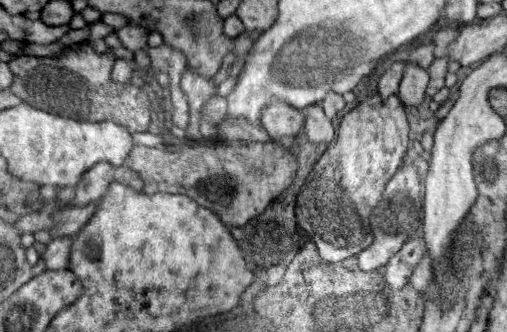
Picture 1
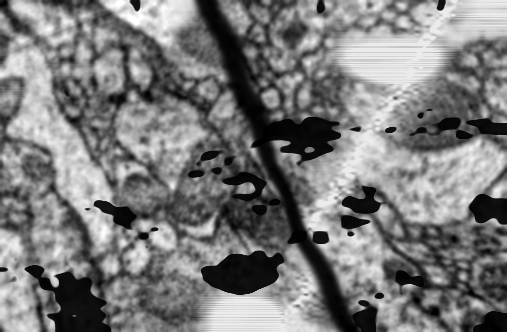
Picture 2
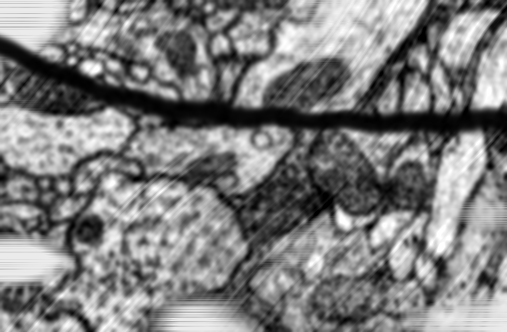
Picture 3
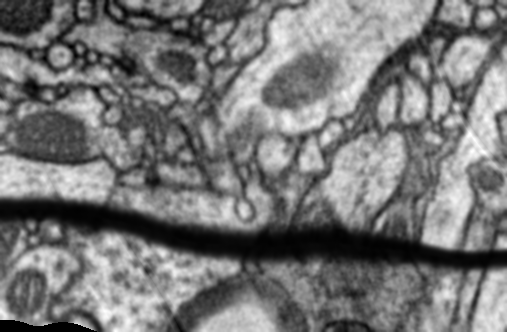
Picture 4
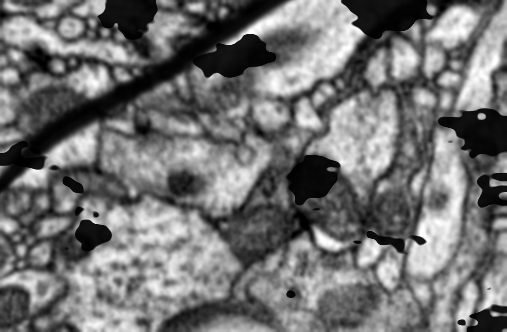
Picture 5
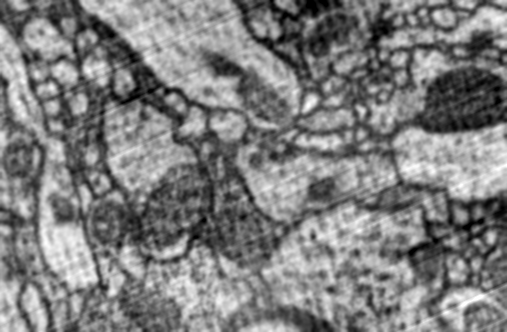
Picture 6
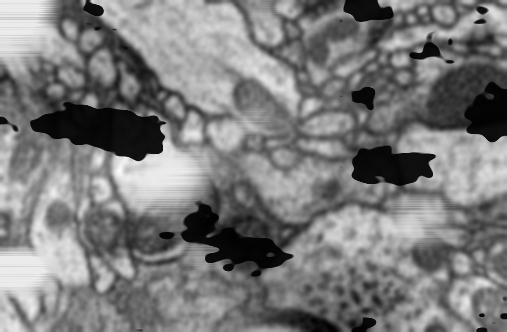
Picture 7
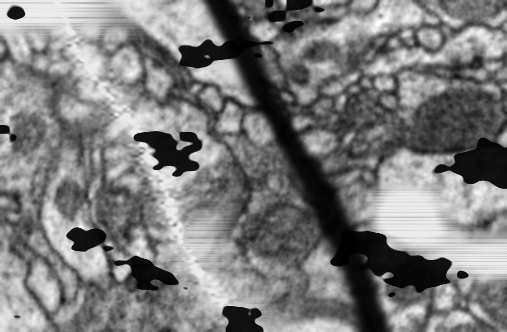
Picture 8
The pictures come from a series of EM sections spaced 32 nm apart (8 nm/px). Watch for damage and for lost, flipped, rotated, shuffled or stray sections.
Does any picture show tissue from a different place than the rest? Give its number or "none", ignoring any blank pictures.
none

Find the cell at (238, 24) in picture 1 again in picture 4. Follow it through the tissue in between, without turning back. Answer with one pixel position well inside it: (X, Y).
(218, 56)

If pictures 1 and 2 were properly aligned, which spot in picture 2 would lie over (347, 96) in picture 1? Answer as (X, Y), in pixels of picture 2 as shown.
(191, 84)

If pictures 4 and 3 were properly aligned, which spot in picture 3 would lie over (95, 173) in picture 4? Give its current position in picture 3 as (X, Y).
(105, 123)

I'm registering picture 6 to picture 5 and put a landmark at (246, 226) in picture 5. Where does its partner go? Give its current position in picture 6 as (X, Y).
(255, 233)

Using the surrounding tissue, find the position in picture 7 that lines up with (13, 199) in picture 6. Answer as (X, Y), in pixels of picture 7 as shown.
(9, 203)

